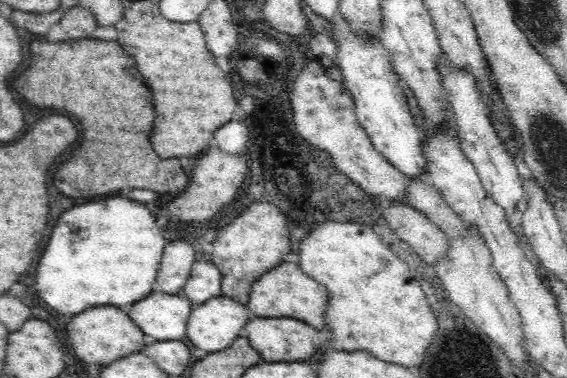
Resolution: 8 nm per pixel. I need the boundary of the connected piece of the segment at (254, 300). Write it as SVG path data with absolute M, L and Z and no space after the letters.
M281 261L276 267L254 280L250 288L249 302L245 305L251 317L288 317L301 320L312 328L330 335L325 324L325 310L328 304L328 291L322 284L310 278L298 264Z

